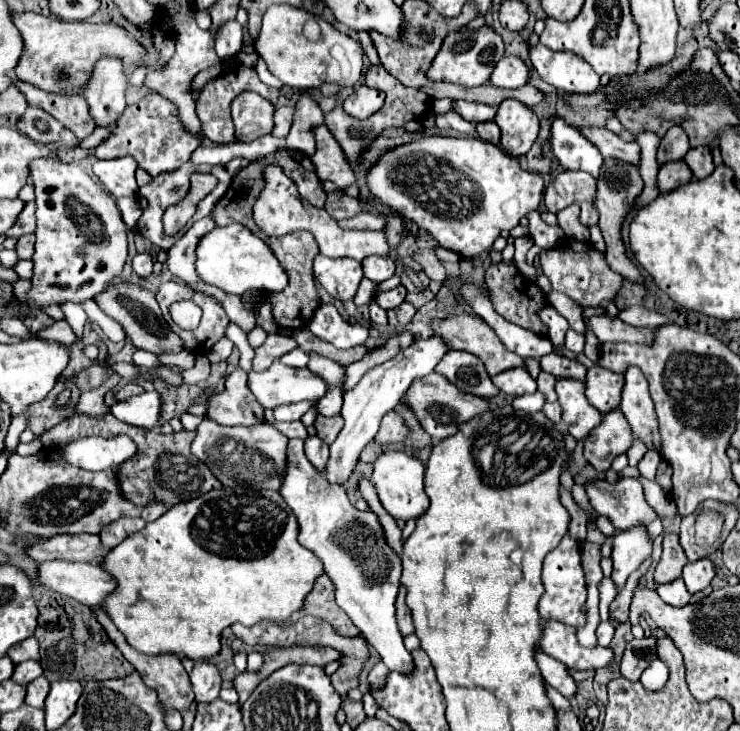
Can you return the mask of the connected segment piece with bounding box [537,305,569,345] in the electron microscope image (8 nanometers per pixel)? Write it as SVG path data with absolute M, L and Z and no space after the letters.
M551 305L539 309L537 317L543 321L543 325L547 325L547 337L551 339L551 343L553 345L563 345L563 337L565 337L567 329L569 329L567 319L561 317Z

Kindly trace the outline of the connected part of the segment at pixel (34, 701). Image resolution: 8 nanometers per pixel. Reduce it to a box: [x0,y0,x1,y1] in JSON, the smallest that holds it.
[25,677,49,707]

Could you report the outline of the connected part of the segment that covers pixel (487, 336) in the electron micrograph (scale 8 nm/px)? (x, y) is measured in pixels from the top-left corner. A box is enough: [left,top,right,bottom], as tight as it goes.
[433,315,523,377]

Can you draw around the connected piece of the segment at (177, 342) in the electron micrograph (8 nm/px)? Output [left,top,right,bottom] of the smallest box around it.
[95,281,183,353]

